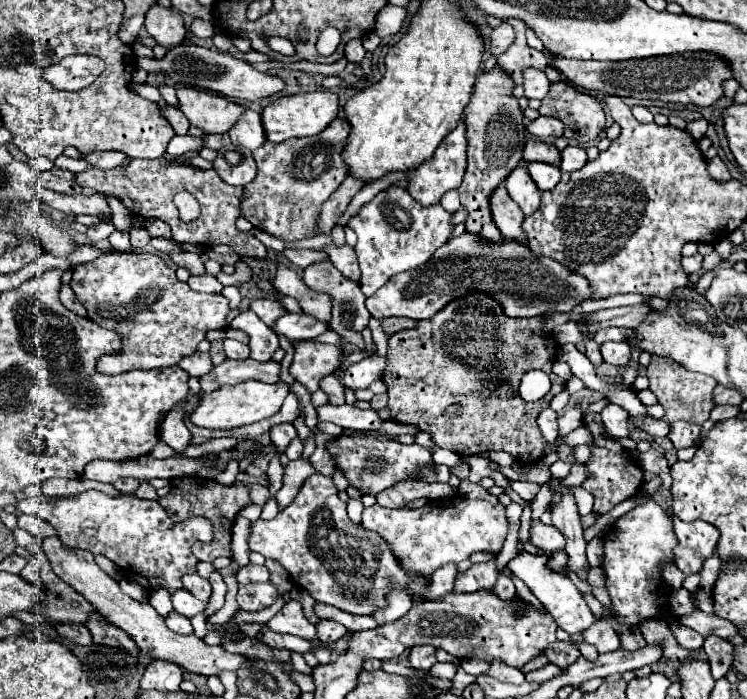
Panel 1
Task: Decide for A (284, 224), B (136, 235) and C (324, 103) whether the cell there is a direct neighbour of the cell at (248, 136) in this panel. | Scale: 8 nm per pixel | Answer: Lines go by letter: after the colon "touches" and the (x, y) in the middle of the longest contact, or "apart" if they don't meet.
A: touches (260, 146)
B: apart
C: touches (262, 128)

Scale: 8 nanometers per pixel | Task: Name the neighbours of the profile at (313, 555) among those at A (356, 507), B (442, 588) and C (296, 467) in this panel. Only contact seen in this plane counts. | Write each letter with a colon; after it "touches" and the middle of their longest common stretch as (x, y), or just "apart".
A: touches (349, 517)
B: touches (429, 587)
C: touches (297, 491)

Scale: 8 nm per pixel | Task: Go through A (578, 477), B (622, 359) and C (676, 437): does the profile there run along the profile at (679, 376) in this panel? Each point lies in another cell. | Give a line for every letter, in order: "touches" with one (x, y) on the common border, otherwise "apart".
A: apart
B: apart
C: touches (688, 421)

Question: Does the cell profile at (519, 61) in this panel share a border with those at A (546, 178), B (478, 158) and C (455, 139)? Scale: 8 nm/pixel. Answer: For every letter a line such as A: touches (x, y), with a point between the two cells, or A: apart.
A: apart
B: touches (508, 73)
C: apart

